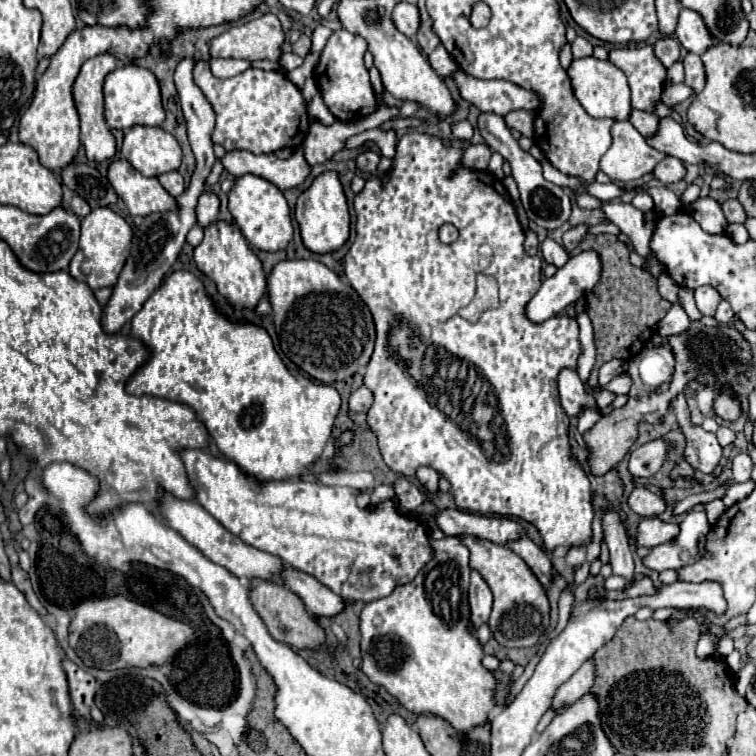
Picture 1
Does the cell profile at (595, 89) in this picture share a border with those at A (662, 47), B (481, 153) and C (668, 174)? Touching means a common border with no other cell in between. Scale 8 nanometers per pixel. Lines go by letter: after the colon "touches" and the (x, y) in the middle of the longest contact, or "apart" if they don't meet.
A: apart
B: apart
C: apart

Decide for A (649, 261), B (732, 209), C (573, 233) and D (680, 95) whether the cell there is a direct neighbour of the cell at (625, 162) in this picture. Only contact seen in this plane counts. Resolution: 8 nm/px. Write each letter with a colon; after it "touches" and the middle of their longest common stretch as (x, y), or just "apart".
A: apart
B: apart
C: apart
D: apart

